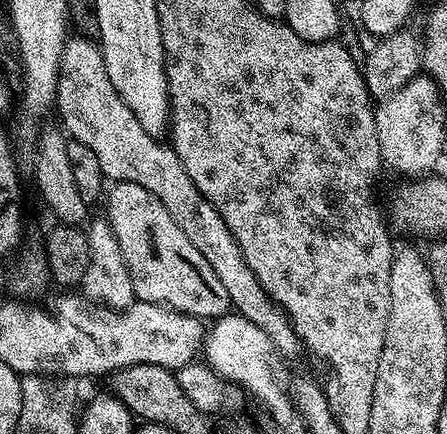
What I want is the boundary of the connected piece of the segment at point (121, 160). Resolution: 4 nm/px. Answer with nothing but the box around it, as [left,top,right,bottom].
[54,34,301,357]

